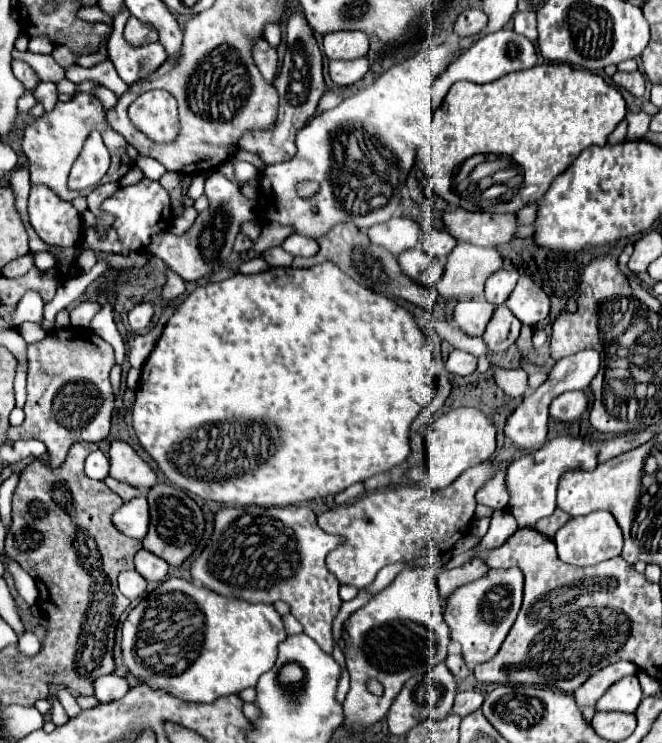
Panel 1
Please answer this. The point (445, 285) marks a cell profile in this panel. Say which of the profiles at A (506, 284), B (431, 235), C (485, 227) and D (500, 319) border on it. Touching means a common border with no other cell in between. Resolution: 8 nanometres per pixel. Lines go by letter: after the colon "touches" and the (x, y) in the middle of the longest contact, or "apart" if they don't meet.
A: touches (493, 273)
B: touches (451, 249)
C: touches (478, 244)
D: apart

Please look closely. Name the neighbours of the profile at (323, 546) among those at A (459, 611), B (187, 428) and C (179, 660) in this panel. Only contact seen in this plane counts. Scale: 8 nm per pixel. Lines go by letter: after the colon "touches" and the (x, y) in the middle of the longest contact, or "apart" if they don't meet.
A: apart
B: touches (272, 506)
C: touches (229, 596)

